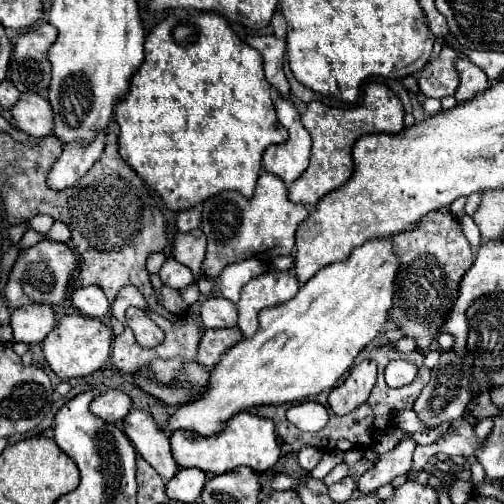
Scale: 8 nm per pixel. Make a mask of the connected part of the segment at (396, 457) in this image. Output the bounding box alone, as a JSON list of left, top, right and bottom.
[357,436,417,494]

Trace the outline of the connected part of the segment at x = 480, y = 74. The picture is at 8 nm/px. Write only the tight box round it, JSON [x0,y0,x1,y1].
[455,58,489,104]

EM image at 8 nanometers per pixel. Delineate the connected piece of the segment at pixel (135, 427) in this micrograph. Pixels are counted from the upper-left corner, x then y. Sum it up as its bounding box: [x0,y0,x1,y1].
[123,408,179,482]

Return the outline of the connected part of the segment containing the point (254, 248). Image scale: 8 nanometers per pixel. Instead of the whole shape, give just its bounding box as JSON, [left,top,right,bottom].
[201,172,309,278]

